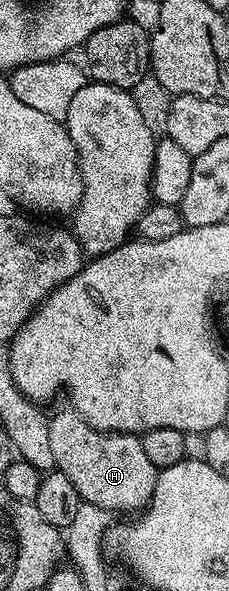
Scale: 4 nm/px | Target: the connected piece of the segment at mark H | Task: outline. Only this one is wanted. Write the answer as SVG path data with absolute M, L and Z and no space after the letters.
M76 413L53 415L49 420L50 449L54 468L63 472L79 489L82 501L112 513L138 512L148 507L155 493L159 468L145 456L140 438L119 431L96 431Z

